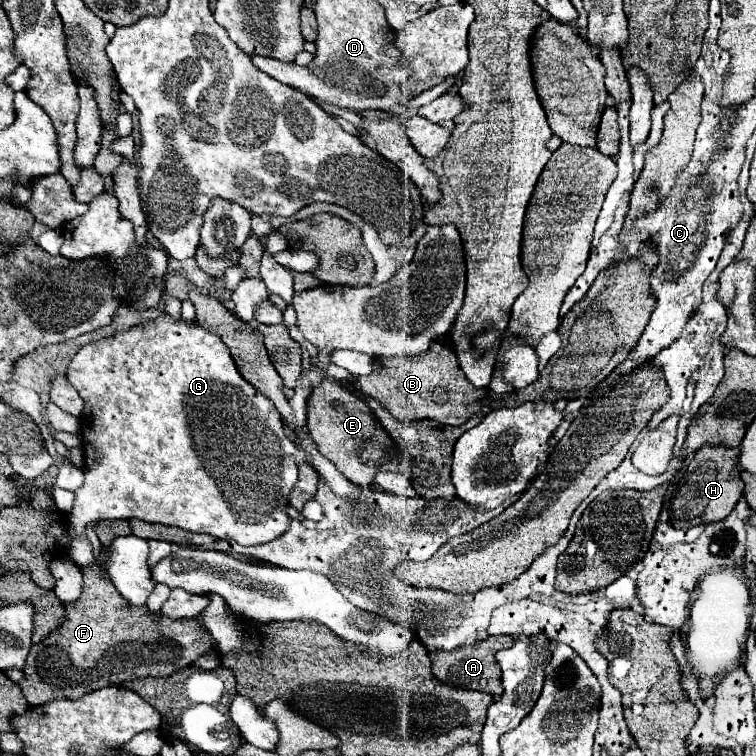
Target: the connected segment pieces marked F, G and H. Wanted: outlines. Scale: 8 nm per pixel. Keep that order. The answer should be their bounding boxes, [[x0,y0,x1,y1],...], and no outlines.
[[20,563,214,705],[68,313,298,545],[670,447,744,529]]

